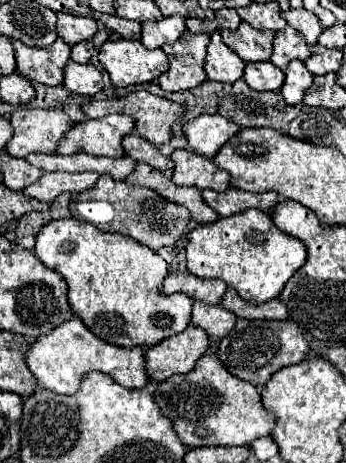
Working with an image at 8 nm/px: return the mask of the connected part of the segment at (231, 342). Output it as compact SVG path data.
M238 319L234 329L226 337L222 337L218 345L218 359L234 377L256 385L260 391L272 373L276 373L282 367L304 361L308 351L310 347L292 319L284 319L284 321Z

